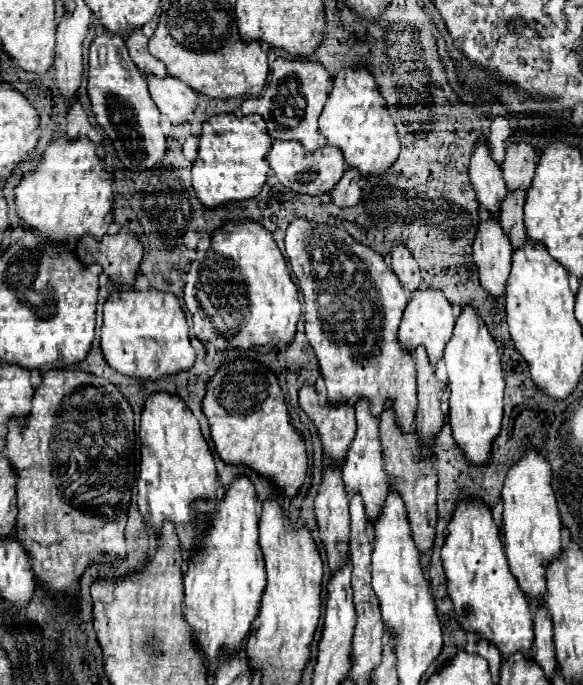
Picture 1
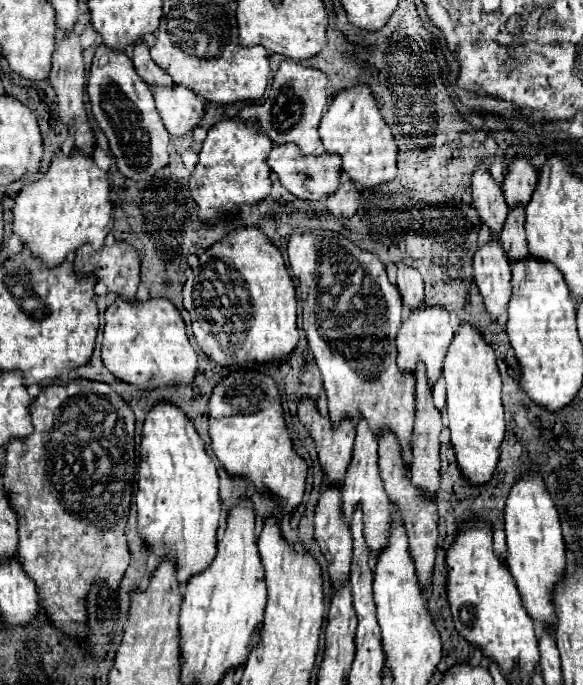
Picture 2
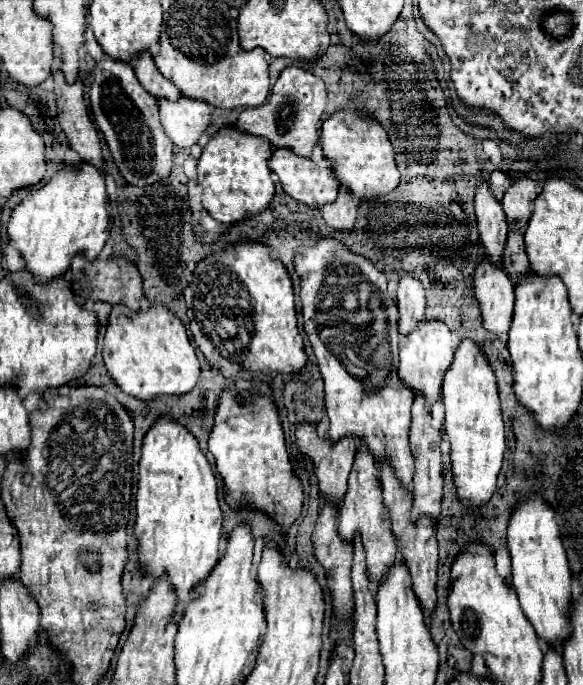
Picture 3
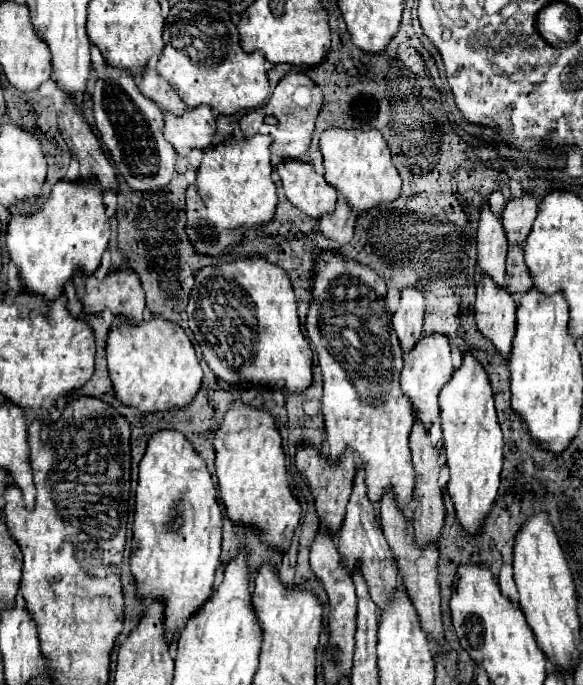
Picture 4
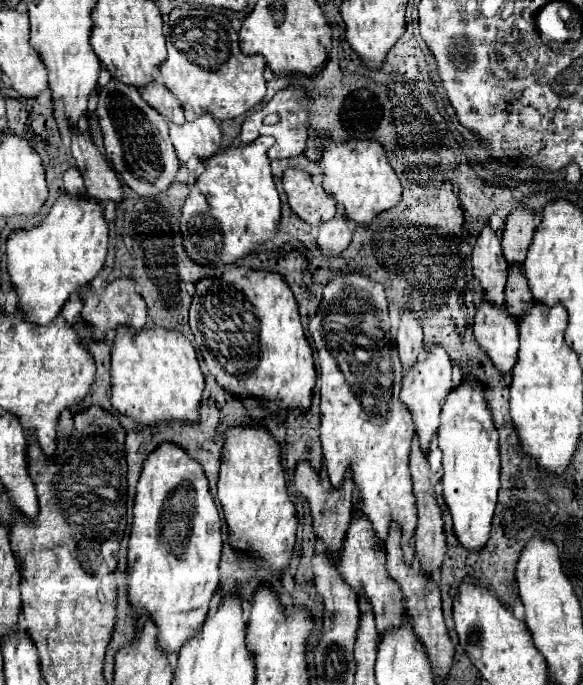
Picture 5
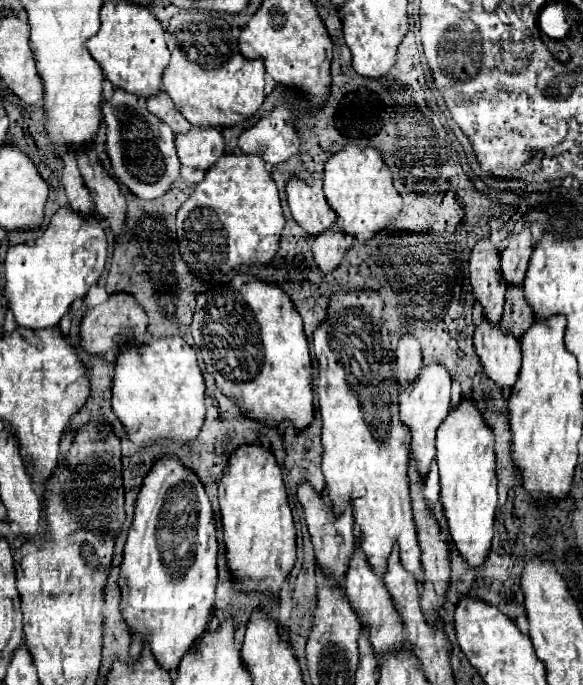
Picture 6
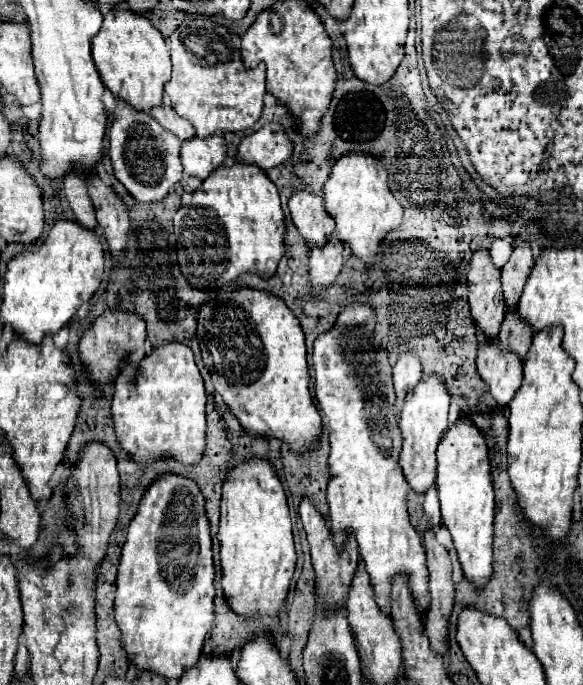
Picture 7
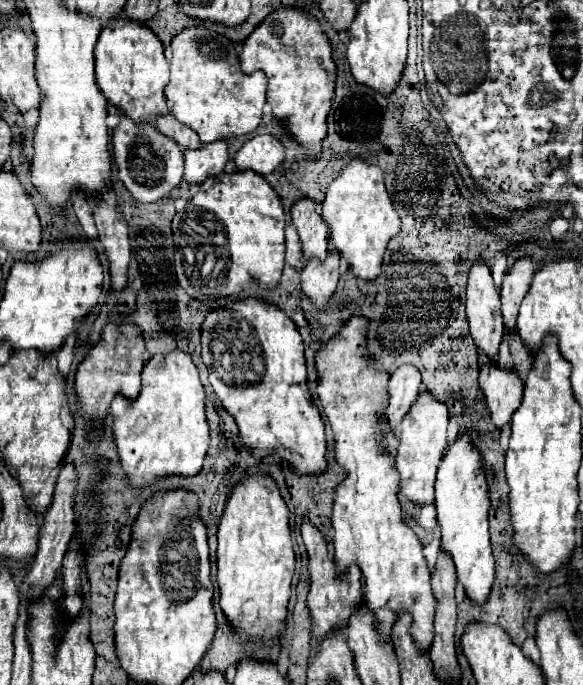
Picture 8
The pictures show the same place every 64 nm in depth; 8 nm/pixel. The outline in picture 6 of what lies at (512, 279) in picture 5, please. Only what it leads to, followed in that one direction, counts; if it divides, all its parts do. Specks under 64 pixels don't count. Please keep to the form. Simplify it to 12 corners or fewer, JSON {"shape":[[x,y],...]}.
{"shape":[[522,284],[508,286],[502,328],[522,336],[534,320]]}

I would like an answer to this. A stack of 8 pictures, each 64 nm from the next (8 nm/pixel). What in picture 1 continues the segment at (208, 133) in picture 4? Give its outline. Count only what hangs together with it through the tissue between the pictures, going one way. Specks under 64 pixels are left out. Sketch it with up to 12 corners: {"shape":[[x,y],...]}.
{"shape":[[144,76],[172,124],[192,122],[196,92],[174,76]]}

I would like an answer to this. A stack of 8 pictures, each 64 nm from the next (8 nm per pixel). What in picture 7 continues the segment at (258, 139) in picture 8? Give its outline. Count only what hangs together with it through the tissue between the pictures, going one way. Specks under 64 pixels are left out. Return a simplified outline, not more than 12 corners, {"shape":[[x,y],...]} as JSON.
{"shape":[[280,122],[242,138],[238,160],[270,170],[294,144]]}

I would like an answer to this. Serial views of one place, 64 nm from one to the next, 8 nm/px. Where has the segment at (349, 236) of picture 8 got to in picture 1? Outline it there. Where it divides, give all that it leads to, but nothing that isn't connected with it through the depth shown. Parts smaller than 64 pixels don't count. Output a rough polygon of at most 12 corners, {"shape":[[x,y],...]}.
{"shape":[[344,68],[320,114],[326,144],[362,176],[400,138],[368,68]]}

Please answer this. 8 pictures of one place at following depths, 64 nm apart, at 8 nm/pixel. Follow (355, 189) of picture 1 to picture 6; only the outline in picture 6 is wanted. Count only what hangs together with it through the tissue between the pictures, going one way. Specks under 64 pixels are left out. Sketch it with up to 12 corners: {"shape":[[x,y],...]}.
{"shape":[[340,230],[316,236],[312,252],[322,272],[334,270],[352,244]]}

